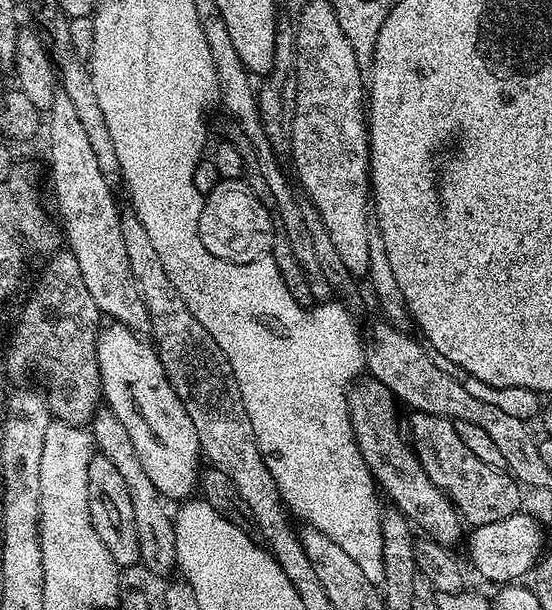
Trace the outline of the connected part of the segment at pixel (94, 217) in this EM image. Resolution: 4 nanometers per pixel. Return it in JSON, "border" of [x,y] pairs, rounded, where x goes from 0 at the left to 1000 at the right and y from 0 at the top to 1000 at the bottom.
{"border":[[[103,152],[96,159],[96,172],[82,195],[82,221],[83,215],[85,241],[92,246],[92,307],[100,311],[100,333],[107,338],[107,359],[114,364],[114,385],[121,390],[120,403],[132,421],[139,421],[139,434],[147,434],[147,454],[154,461],[154,474],[161,474],[161,487],[168,487],[181,518],[226,533],[250,549],[272,551],[270,513],[255,493],[248,461],[241,461],[241,441],[234,441],[234,420],[226,416],[226,393],[219,389],[219,343],[208,336],[208,326],[201,321],[203,302],[190,297],[183,275],[176,272],[168,238],[161,238],[154,210],[147,207],[147,198],[139,198],[139,179],[132,179],[132,166],[125,166],[121,156]]]}

